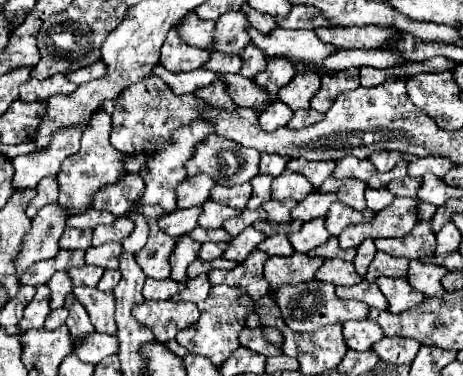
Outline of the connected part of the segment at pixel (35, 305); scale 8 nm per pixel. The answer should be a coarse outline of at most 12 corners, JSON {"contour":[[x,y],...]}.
{"contour":[[36,287],[24,309],[22,329],[40,329],[48,309],[48,287]]}

